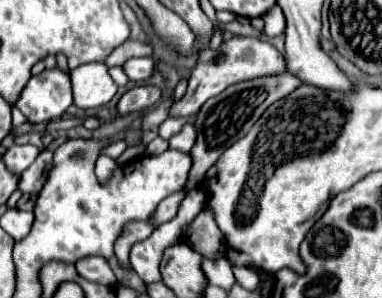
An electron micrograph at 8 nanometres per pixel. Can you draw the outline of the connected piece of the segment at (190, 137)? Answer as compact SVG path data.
M184 125L184 129L180 133L176 133L170 139L170 147L172 149L180 149L180 151L190 151L190 147L196 143L196 131L192 125Z

